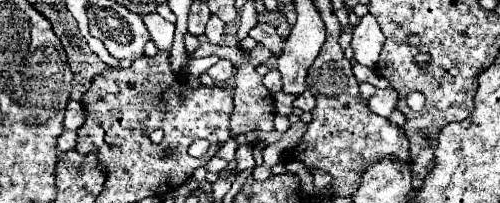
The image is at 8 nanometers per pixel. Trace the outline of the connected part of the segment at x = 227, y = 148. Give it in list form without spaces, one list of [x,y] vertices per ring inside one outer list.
[[[230,137],[230,139],[228,139],[228,141],[222,145],[222,149],[218,151],[218,157],[226,159],[226,161],[234,161],[236,149],[238,149],[238,141],[236,141],[234,137]]]

